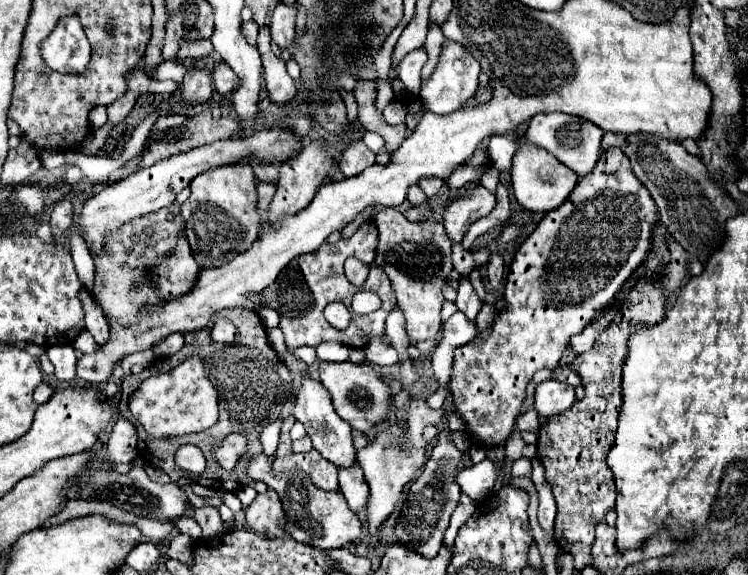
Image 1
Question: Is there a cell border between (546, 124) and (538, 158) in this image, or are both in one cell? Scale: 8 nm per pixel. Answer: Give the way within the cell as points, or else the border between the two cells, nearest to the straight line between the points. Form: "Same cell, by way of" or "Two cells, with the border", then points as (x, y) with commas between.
Two cells, with the border (523, 139), (526, 142), (535, 144), (537, 147), (541, 147), (541, 149), (549, 151), (563, 165), (572, 169), (578, 175), (578, 178)

